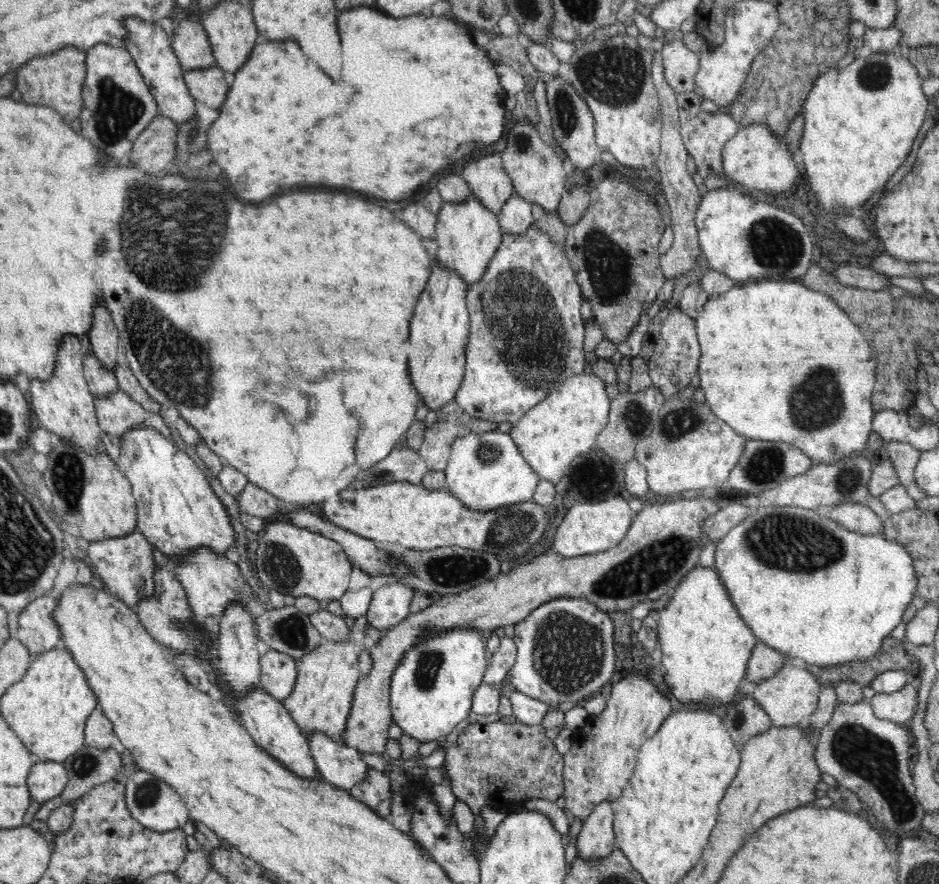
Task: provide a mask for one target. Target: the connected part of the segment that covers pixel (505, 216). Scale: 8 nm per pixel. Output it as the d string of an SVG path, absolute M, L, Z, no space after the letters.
M513 195L497 215L498 221L500 221L500 231L503 235L520 236L520 234L524 234L523 232L534 224L533 210L532 204L520 196Z

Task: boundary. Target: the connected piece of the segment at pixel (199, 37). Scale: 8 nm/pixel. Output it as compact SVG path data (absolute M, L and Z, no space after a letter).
M183 18L174 28L172 46L185 71L216 66L208 35L201 21Z

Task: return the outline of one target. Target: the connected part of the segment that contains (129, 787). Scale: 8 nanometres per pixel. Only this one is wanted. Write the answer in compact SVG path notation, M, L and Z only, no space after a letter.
M137 769L124 782L124 787L126 787L125 800L128 811L144 827L156 832L166 832L177 828L182 829L188 822L190 814L180 794L177 794L170 785L151 772Z

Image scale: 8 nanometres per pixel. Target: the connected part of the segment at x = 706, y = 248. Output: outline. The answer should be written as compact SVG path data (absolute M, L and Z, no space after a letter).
M740 187L710 190L701 198L700 206L695 215L695 224L699 236L704 266L726 273L736 284L745 284L756 280L798 280L808 275L807 270L814 256L814 239L806 230L800 218L774 207L770 200L759 196L745 194Z

